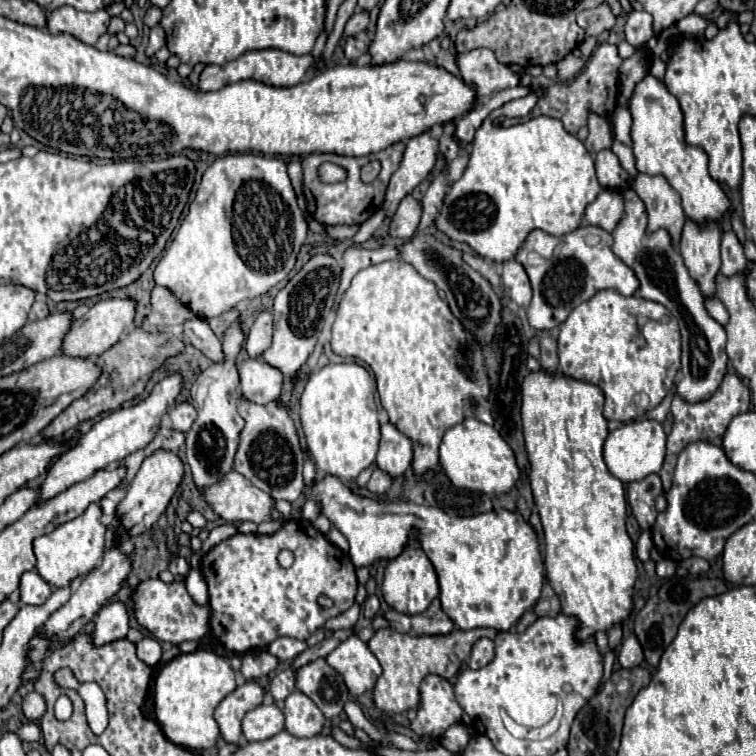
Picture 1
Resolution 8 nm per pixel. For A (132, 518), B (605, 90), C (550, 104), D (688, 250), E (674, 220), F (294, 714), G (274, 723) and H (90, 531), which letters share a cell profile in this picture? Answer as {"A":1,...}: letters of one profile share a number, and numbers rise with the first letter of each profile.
{"A":1,"B":2,"C":2,"D":3,"E":4,"F":5,"G":6,"H":7}

